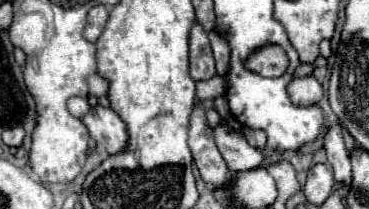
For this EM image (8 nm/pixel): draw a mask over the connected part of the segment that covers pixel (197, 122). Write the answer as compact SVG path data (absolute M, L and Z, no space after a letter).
M194 104L190 114L190 130L188 130L188 146L192 150L194 162L200 170L202 180L212 190L216 186L224 186L232 176L230 170L214 142L212 128L206 122L206 110L202 104Z

